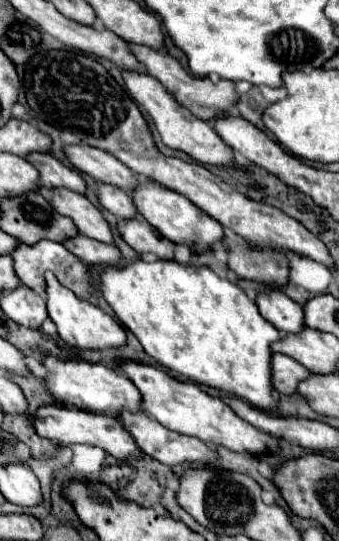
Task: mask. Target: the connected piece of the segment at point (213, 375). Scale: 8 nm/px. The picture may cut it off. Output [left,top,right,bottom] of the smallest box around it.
[99,260,281,410]

